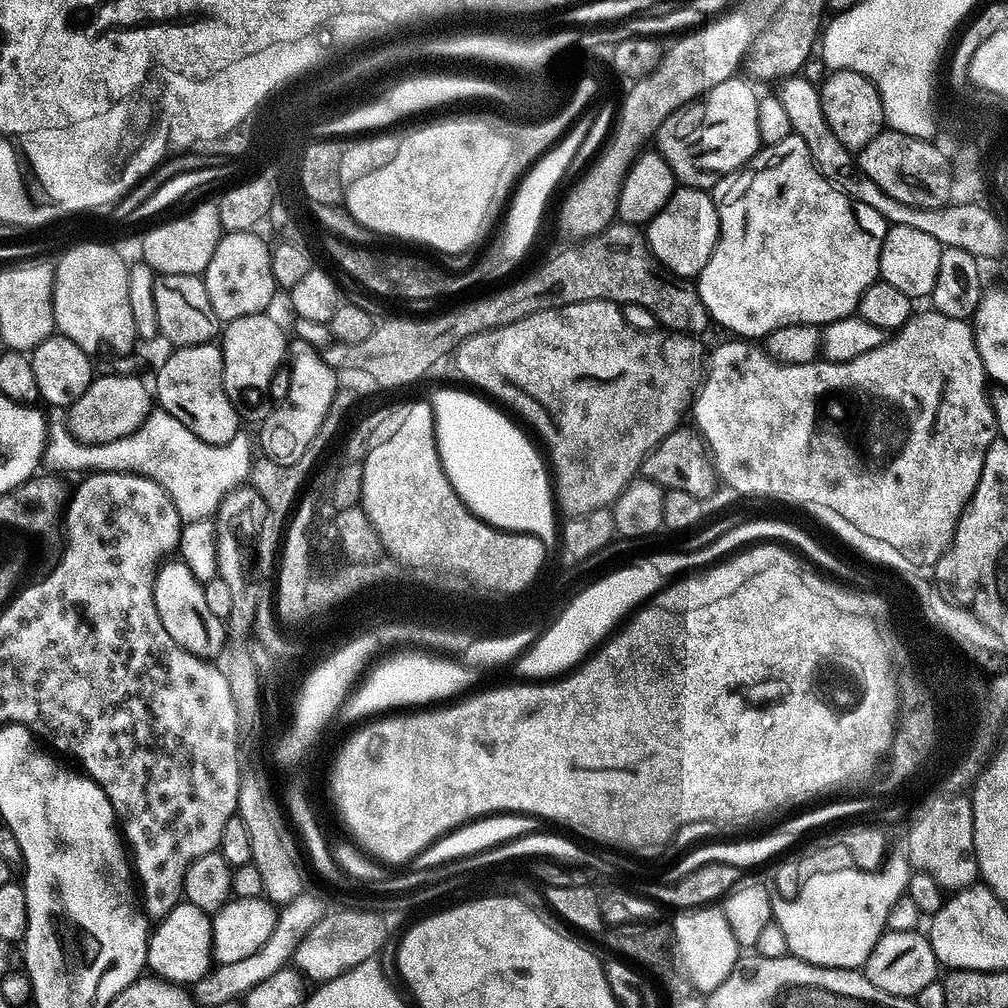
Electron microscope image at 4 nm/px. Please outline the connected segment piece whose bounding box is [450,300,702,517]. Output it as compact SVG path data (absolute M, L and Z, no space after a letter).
M590 300L570 306L562 306L561 308L547 308L541 312L530 314L526 318L518 318L518 322L510 322L510 326L498 326L497 328L487 328L481 332L475 332L472 336L465 336L450 356L450 361L456 367L458 375L468 376L470 383L477 384L477 386L472 386L479 389L481 393L487 394L493 401L499 402L501 405L509 404L509 406L504 406L511 409L537 437L540 435L544 439L545 445L543 444L543 447L546 452L546 447L548 447L549 453L547 452L547 455L550 457L550 468L554 473L554 500L559 511L561 513L568 512L564 514L569 517L581 516L587 512L614 505L624 489L628 487L628 484L637 479L640 463L644 461L648 453L658 446L658 442L662 442L670 433L676 431L681 423L680 415L683 412L685 415L689 411L698 387L698 377L702 372L702 352L700 356L700 348L692 341L695 339L691 335L673 334L668 330L654 332L634 330L626 322L621 305L616 304L613 300L605 300L602 304L602 308L608 311L608 316L612 320L592 320L592 308L594 308L594 304Z

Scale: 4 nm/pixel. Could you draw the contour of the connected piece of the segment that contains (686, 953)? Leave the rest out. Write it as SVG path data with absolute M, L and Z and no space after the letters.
M705 906L702 908L685 908L677 911L670 920L670 931L674 937L674 951L688 977L689 985L701 994L713 992L725 980L742 956L740 943L726 922L723 907Z

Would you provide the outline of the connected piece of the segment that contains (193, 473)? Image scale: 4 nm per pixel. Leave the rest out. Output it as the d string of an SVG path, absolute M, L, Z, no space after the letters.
M153 410L144 420L143 426L134 430L134 434L126 434L126 438L118 438L114 442L102 442L101 444L88 444L85 440L80 440L72 435L67 427L51 433L50 439L44 448L43 467L52 470L56 467L57 473L80 472L79 474L91 474L93 472L133 472L136 476L150 478L156 484L162 485L166 494L174 502L178 510L181 521L207 520L215 517L216 511L221 511L224 500L236 488L241 487L249 479L254 463L252 448L254 452L254 440L246 434L247 431L237 432L230 442L225 444L211 444L202 442L178 418L174 418L169 412L163 410Z

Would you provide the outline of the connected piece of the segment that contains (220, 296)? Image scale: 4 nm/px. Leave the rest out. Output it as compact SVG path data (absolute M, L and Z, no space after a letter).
M255 231L221 235L210 262L204 267L202 279L210 294L210 306L214 306L214 314L218 314L221 322L242 318L246 314L268 312L268 303L278 293L271 270L269 245L264 245L256 235Z

